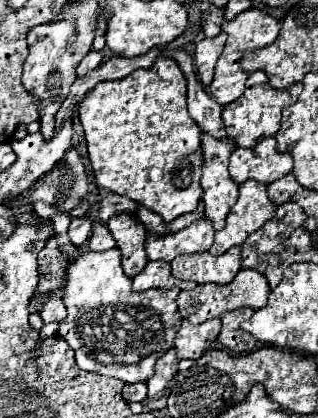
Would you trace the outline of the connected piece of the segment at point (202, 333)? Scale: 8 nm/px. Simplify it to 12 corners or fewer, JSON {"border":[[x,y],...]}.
{"border":[[220,319],[182,321],[178,359],[200,359],[220,333]]}

